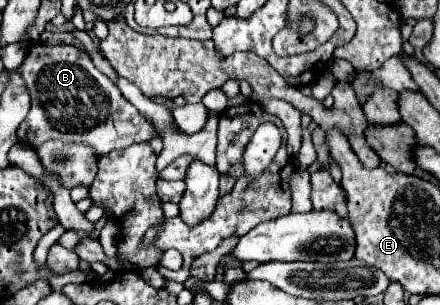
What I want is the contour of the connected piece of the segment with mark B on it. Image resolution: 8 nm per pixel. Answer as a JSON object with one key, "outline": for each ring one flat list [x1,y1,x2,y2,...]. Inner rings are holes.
{"outline":[[31,45,21,73,31,93,31,113,17,129,17,137,25,145,41,145,47,139,87,141,95,147,97,155,103,155,161,137,153,123,119,93,115,83,85,53,71,45]]}

